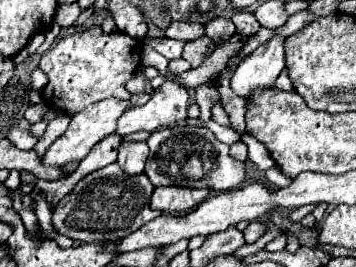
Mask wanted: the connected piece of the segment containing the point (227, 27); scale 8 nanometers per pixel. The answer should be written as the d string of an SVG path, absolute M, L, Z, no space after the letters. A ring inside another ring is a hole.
M215 18L205 24L206 36L216 45L228 40L236 33L236 27L233 22L225 18Z

